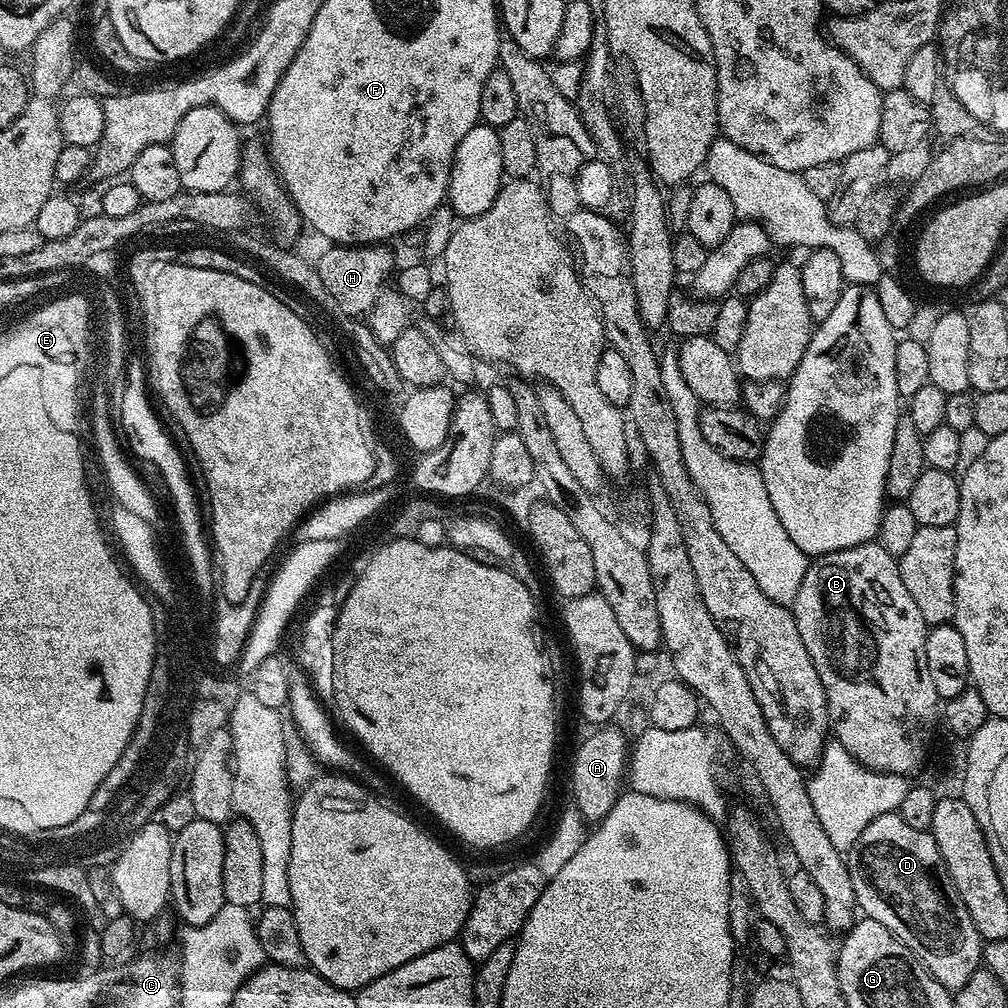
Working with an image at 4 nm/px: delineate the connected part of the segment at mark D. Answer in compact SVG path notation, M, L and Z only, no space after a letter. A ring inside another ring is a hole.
M887 812L874 818L874 822L862 830L858 842L847 853L846 861L859 911L869 920L882 922L882 926L886 926L886 930L890 930L913 952L943 988L955 990L966 986L966 982L970 982L970 974L981 967L982 941L970 918L970 910L966 910L946 870L946 862L931 831L914 830L914 826L902 822L896 812Z

